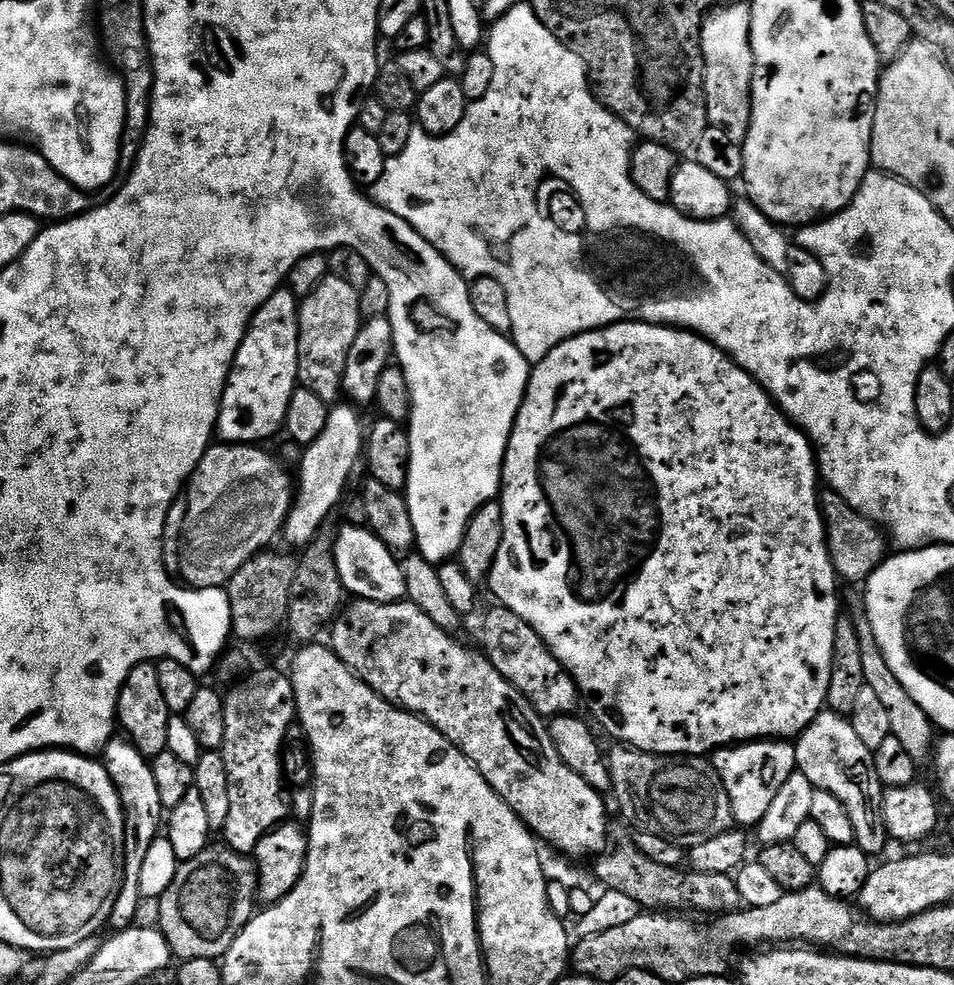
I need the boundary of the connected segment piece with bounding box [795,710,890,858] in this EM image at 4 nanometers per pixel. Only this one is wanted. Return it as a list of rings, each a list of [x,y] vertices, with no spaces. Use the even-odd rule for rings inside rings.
[[[831,710],[820,712],[807,730],[800,733],[795,745],[798,771],[806,774],[817,790],[834,794],[834,798],[846,806],[846,814],[850,814],[850,822],[854,822],[856,847],[876,858],[890,844],[886,818],[882,814],[886,789],[878,778],[878,770],[874,770],[873,752],[859,740],[851,719]]]

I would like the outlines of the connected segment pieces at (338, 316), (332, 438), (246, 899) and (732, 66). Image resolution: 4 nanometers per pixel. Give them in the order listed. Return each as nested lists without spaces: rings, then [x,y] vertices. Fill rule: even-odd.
[[[328,275],[321,284],[299,301],[300,333],[298,334],[298,384],[306,390],[314,390],[318,398],[329,402],[341,399],[346,370],[346,354],[358,338],[362,323],[360,293],[342,282],[342,278]]]
[[[340,402],[329,411],[326,418],[326,427],[322,429],[322,435],[314,438],[314,442],[303,449],[304,457],[300,460],[300,480],[298,476],[298,487],[294,492],[292,508],[288,511],[288,522],[282,529],[282,540],[288,544],[293,544],[296,550],[303,549],[312,543],[320,534],[320,529],[325,527],[328,515],[332,511],[341,507],[345,499],[344,487],[348,484],[348,479],[352,476],[352,471],[356,468],[356,463],[361,463],[362,453],[366,448],[366,424],[360,421],[357,409],[351,403]]]
[[[209,846],[202,854],[183,861],[170,882],[170,890],[162,894],[158,901],[160,922],[158,929],[165,936],[173,957],[183,962],[194,958],[219,961],[230,950],[234,938],[253,920],[258,908],[256,894],[256,862],[251,855],[235,852],[227,846]]]
[[[747,3],[732,4],[729,8],[717,6],[704,17],[704,26],[700,30],[700,45],[704,55],[704,93],[708,107],[709,125],[719,126],[734,138],[734,142],[743,145],[750,130],[752,117],[752,79],[754,78],[754,54],[752,53],[752,10]]]

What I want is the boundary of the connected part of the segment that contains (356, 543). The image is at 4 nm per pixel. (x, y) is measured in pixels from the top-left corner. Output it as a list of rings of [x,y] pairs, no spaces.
[[[344,526],[334,536],[332,553],[338,562],[338,574],[344,583],[345,593],[358,600],[369,600],[379,604],[394,604],[407,597],[404,565],[382,546],[382,542],[372,533],[371,528]]]

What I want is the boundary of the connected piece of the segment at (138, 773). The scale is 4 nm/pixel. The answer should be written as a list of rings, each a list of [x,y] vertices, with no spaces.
[[[109,740],[102,753],[102,763],[106,774],[110,774],[110,782],[114,782],[114,790],[118,790],[118,798],[124,807],[124,879],[120,882],[118,898],[114,902],[110,921],[111,927],[119,930],[131,928],[137,923],[136,915],[140,912],[140,904],[142,905],[142,897],[138,890],[138,874],[142,874],[142,865],[150,846],[161,835],[166,810],[162,806],[162,797],[158,794],[158,785],[149,757],[143,756],[131,740]]]

